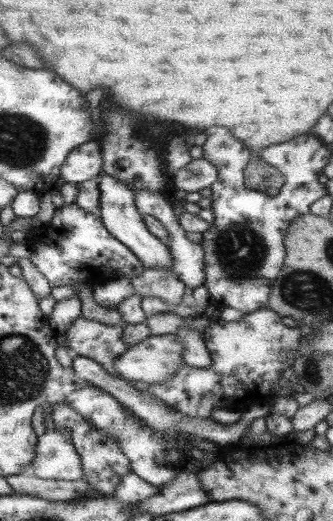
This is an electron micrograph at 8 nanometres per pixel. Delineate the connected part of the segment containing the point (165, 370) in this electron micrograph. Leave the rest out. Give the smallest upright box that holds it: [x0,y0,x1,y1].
[113,335,182,384]

